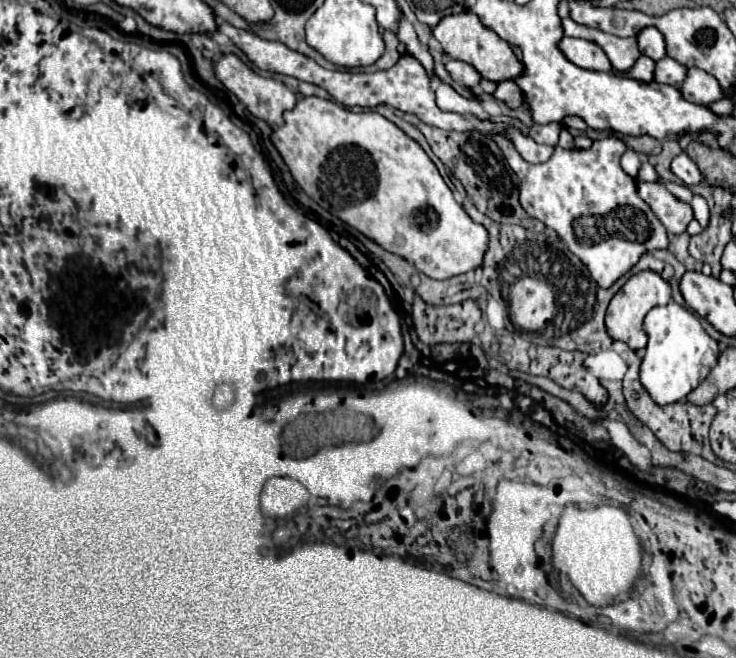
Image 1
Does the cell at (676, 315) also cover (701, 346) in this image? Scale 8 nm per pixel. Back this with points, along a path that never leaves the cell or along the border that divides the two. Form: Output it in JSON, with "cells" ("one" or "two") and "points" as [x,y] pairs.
{"cells":"one","points":[[688,339],[701,344]]}

